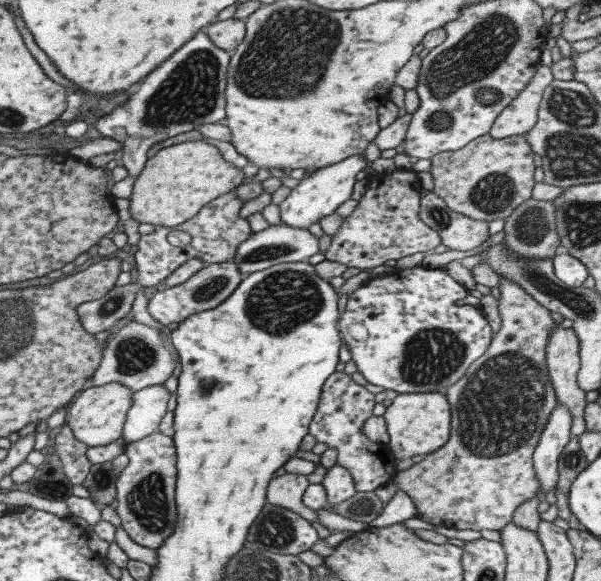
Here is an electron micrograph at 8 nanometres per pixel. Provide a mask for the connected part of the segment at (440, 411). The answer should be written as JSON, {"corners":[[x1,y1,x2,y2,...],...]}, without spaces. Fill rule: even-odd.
{"corners":[[402,393,394,397,383,413,388,441,386,446,393,457,408,459,414,455,426,455,442,447,449,438,449,404,444,394]]}

